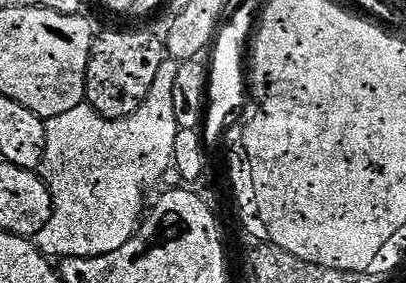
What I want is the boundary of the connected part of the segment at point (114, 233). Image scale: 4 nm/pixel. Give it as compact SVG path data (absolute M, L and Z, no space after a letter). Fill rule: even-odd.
M166 60L155 76L155 84L145 103L126 118L105 118L96 108L82 104L63 112L60 116L45 119L47 148L39 167L45 187L53 197L51 220L39 232L35 245L46 258L98 258L111 252L119 252L127 240L135 237L147 210L145 193L173 166L175 140L179 129L175 120L175 76L178 63Z

